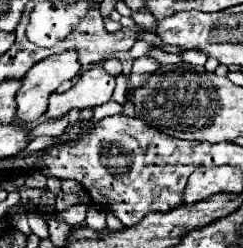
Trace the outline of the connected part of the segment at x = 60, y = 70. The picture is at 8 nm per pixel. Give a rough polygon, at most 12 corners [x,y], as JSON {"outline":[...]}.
{"outline":[[78,53],[36,63],[16,95],[22,123],[44,115],[48,97],[80,73]]}

